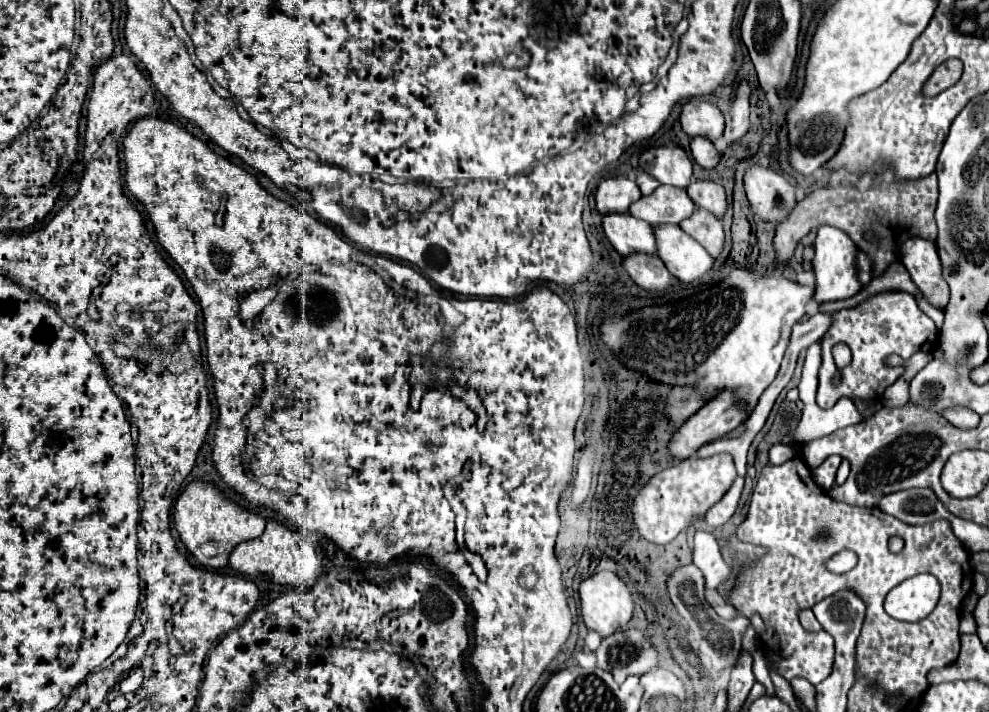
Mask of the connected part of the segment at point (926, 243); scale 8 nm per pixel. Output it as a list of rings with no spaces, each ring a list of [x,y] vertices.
[[[910,238],[903,244],[900,260],[912,274],[912,280],[923,296],[937,308],[947,304],[947,284],[941,276],[941,262],[935,242],[921,238]]]

